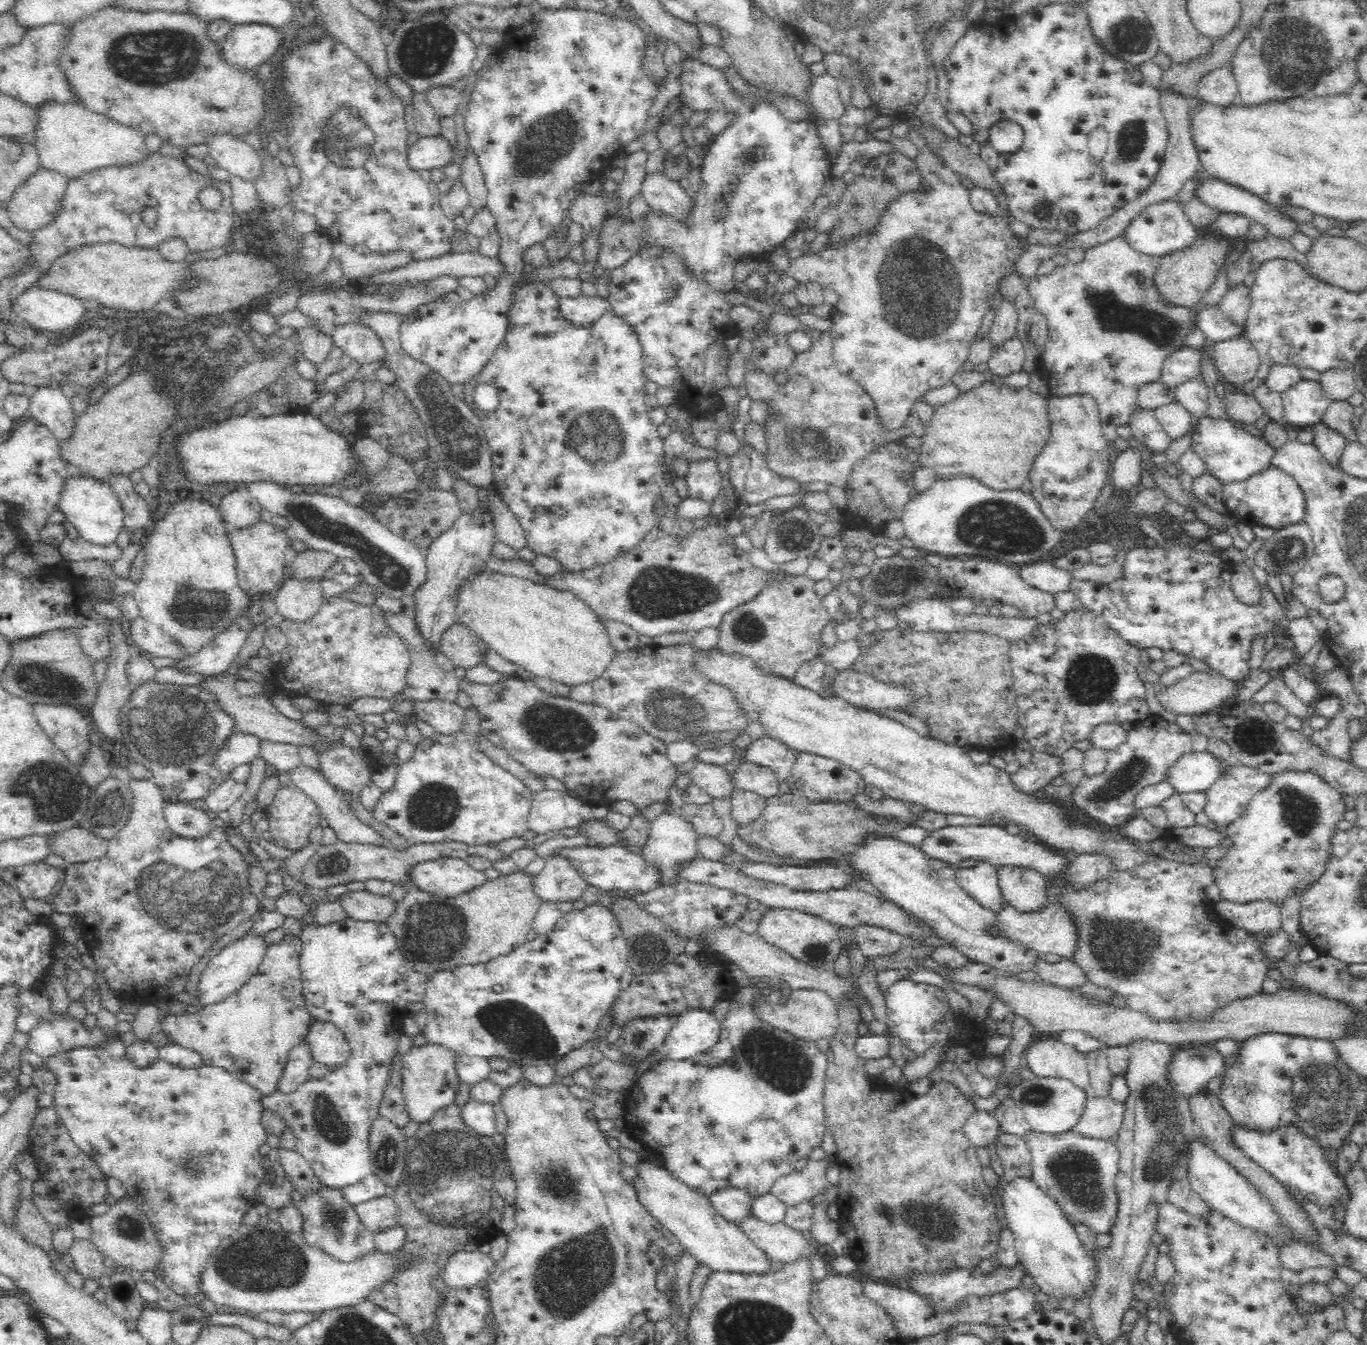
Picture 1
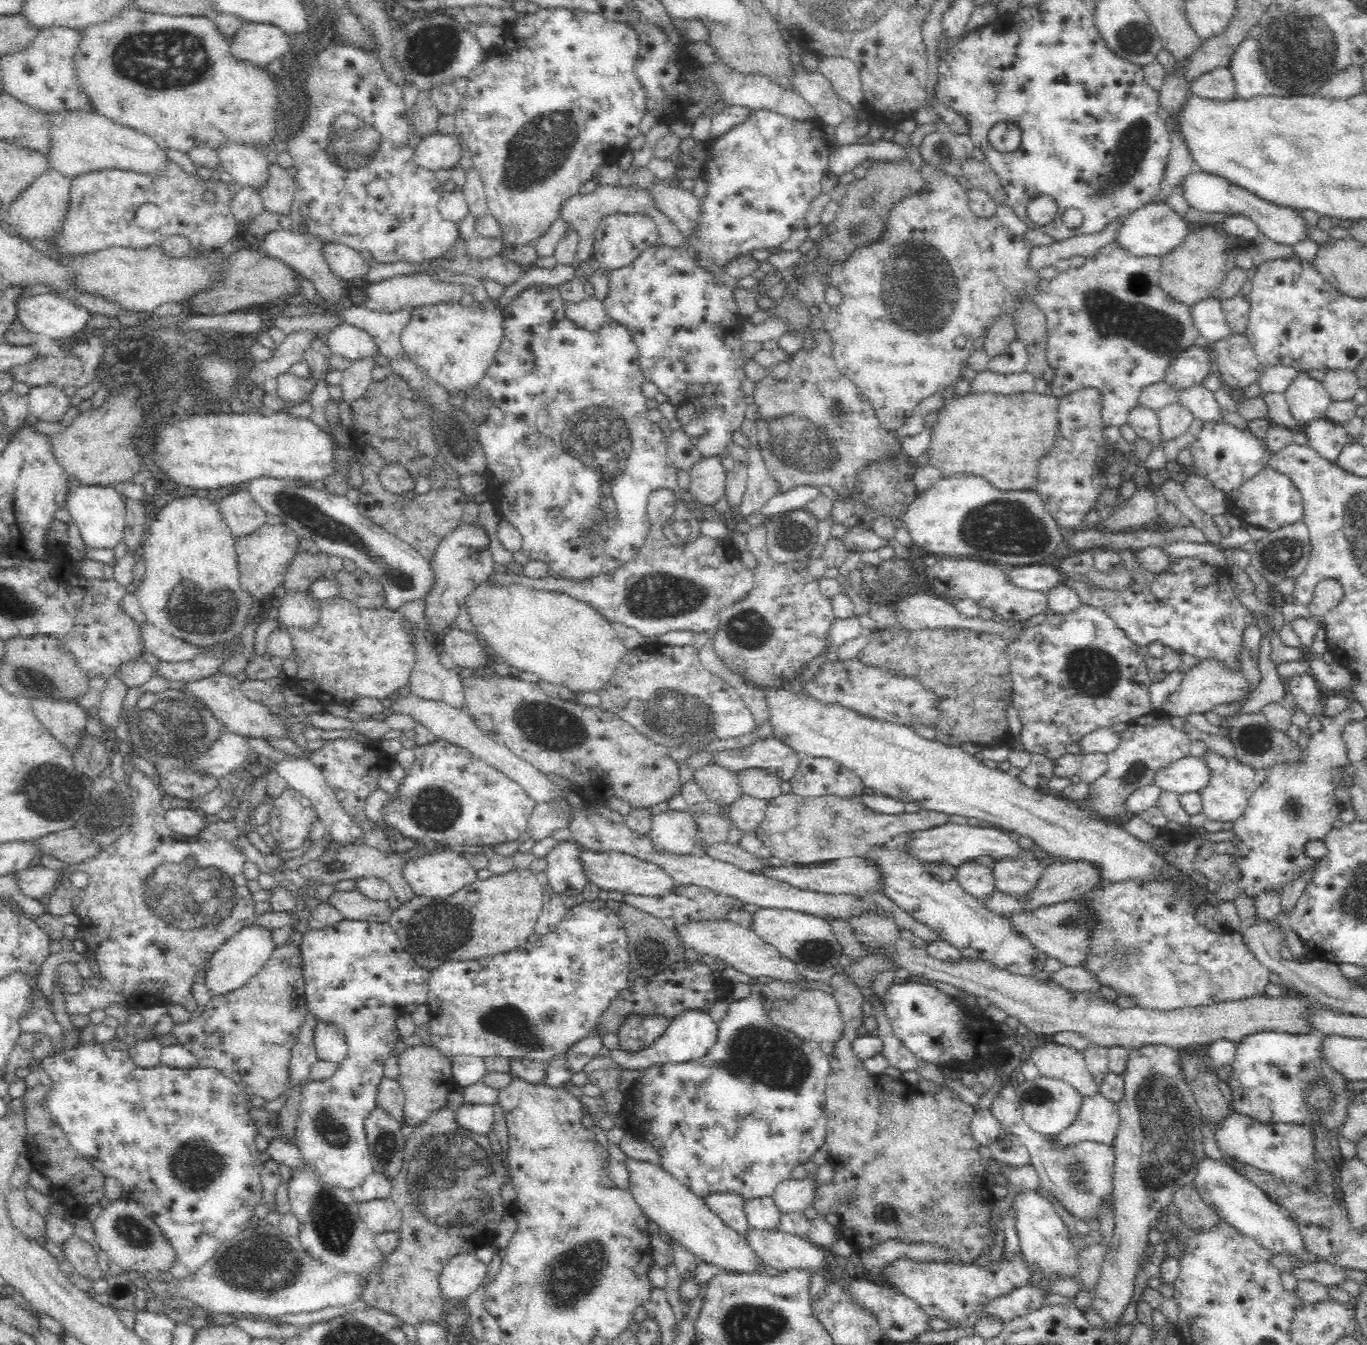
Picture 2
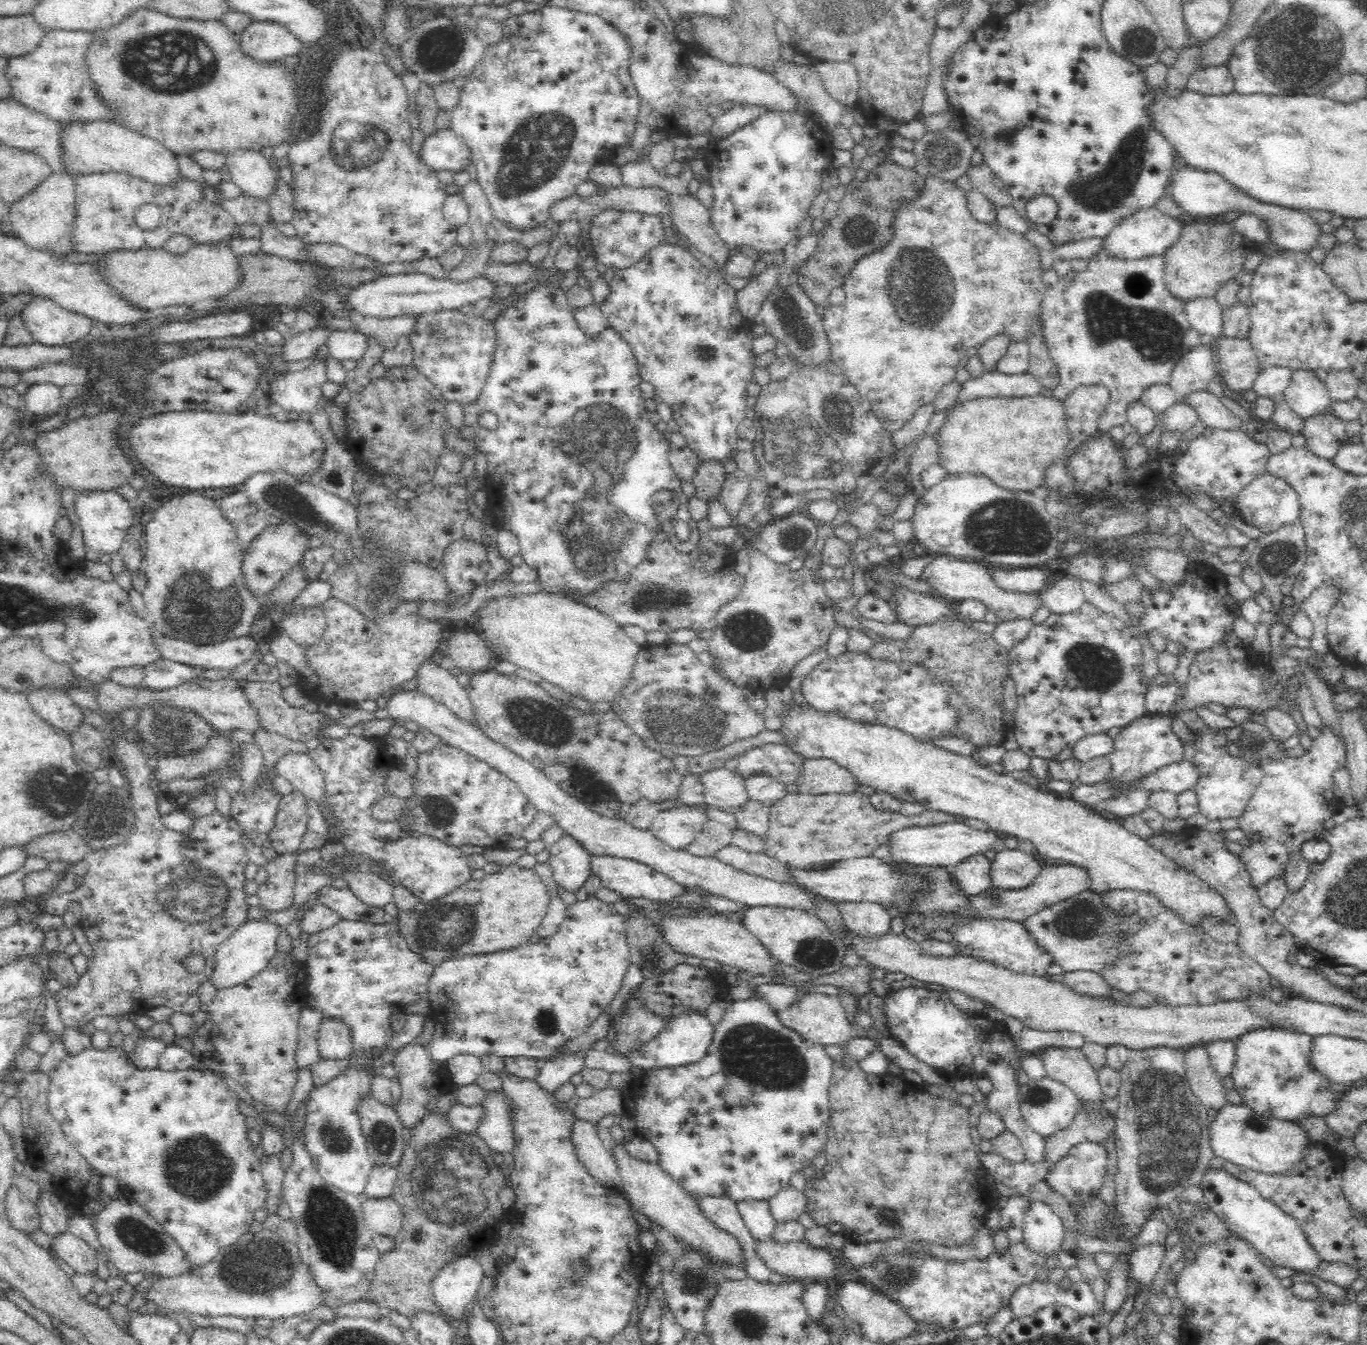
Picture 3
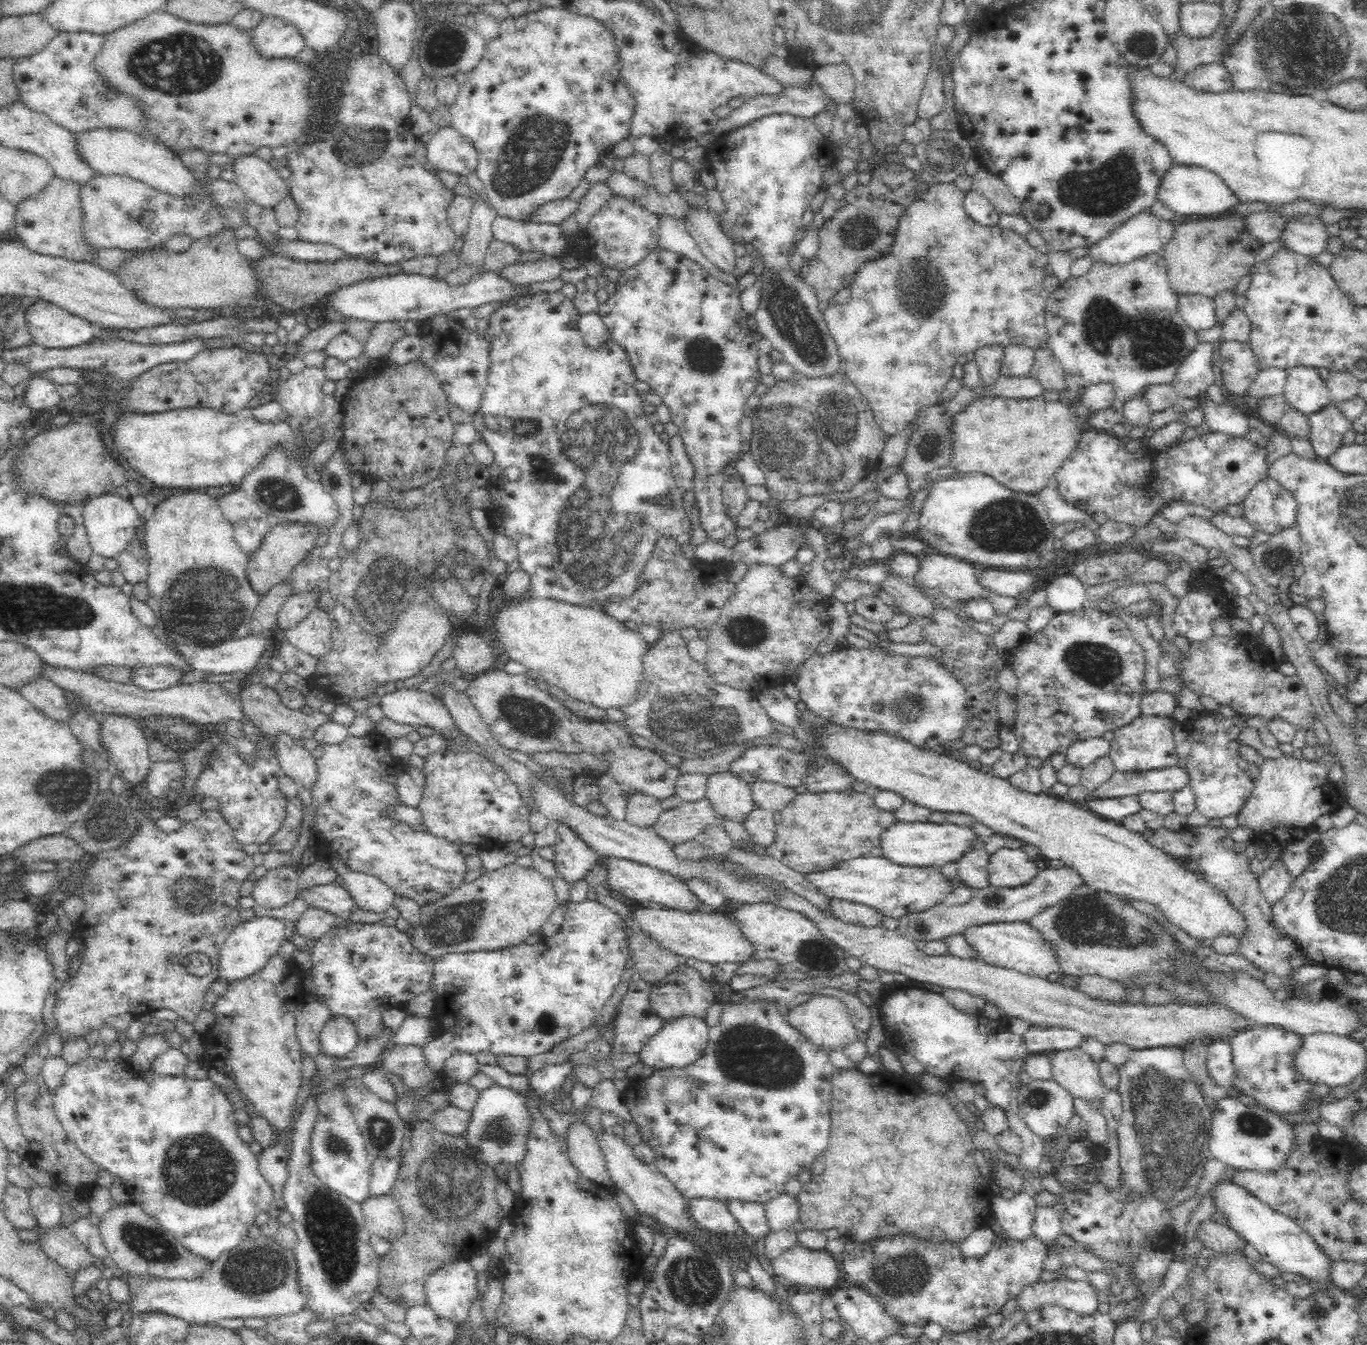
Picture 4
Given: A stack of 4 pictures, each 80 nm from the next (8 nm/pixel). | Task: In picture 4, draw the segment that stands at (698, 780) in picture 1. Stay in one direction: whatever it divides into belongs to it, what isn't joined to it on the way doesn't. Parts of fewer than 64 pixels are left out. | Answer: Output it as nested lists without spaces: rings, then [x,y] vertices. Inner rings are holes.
[[[730,770],[707,776],[705,799],[716,814],[735,822],[742,822],[755,805],[749,783]]]

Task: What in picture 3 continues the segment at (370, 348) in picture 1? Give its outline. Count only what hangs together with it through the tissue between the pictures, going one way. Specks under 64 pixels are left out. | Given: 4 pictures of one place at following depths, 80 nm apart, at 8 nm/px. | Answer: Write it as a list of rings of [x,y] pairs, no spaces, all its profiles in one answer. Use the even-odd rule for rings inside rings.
[[[338,329],[327,334],[329,356],[336,360],[358,361],[368,348],[368,338],[358,329]]]

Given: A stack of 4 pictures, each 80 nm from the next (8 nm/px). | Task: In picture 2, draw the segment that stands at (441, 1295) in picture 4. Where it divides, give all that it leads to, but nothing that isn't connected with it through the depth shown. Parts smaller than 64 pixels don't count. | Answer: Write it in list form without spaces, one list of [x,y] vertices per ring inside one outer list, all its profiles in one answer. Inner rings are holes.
[[[458,1253],[451,1256],[439,1278],[444,1300],[458,1301],[468,1298],[470,1293],[482,1285],[486,1274],[488,1266],[475,1254]]]

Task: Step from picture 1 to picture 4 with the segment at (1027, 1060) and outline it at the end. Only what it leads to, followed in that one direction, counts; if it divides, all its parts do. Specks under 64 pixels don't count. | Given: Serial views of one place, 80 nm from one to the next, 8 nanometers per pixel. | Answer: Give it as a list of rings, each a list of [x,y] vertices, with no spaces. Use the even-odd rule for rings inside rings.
[[[1079,1047],[1046,1051],[1052,1079],[1074,1098],[1102,1100],[1107,1090],[1102,1085],[1098,1065]]]

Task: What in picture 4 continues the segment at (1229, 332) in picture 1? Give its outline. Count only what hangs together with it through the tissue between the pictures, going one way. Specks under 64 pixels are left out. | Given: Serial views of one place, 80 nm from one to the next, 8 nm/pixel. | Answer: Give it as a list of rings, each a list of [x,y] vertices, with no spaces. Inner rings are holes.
[[[1179,295],[1178,310],[1192,330],[1210,330],[1219,324],[1215,304],[1210,297]]]

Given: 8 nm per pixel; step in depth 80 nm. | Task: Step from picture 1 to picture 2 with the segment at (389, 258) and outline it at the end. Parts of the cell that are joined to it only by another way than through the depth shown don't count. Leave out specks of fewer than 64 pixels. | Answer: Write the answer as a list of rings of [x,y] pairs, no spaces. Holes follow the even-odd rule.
[[[327,243],[324,249],[329,269],[342,278],[343,283],[366,278],[370,262],[366,262],[358,251],[340,243]]]

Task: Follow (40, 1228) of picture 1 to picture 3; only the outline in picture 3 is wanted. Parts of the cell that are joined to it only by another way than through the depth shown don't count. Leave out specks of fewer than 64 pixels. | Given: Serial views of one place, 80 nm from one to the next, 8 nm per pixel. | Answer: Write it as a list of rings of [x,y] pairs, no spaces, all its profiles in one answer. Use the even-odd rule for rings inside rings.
[[[12,1186],[6,1194],[5,1208],[7,1216],[15,1229],[27,1235],[41,1228],[41,1217],[37,1206],[28,1200],[18,1187]]]

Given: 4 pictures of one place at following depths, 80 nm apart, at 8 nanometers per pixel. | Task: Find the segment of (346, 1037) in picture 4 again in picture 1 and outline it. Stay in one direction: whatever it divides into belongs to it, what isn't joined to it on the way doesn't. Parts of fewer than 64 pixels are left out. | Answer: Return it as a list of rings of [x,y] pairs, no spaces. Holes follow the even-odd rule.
[[[314,1020],[304,1039],[312,1061],[326,1066],[326,1071],[336,1071],[352,1056],[342,1029],[331,1022]]]

